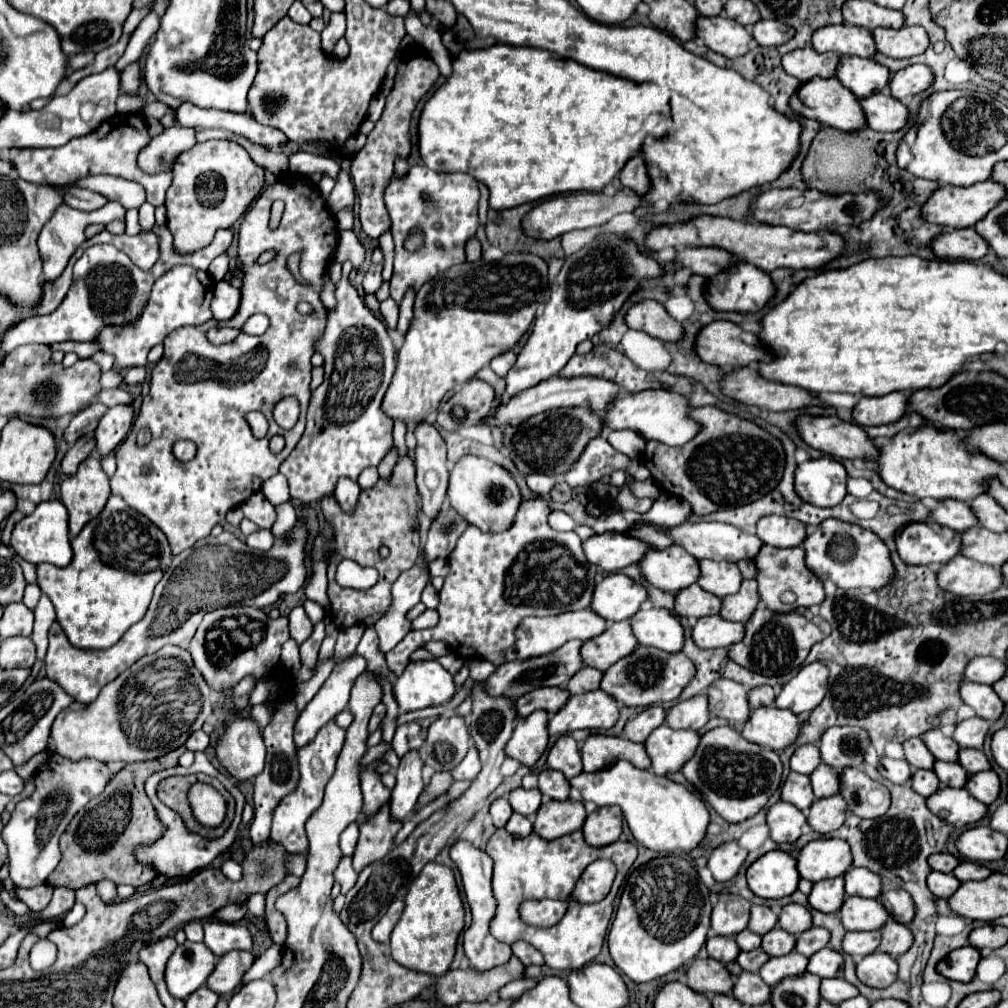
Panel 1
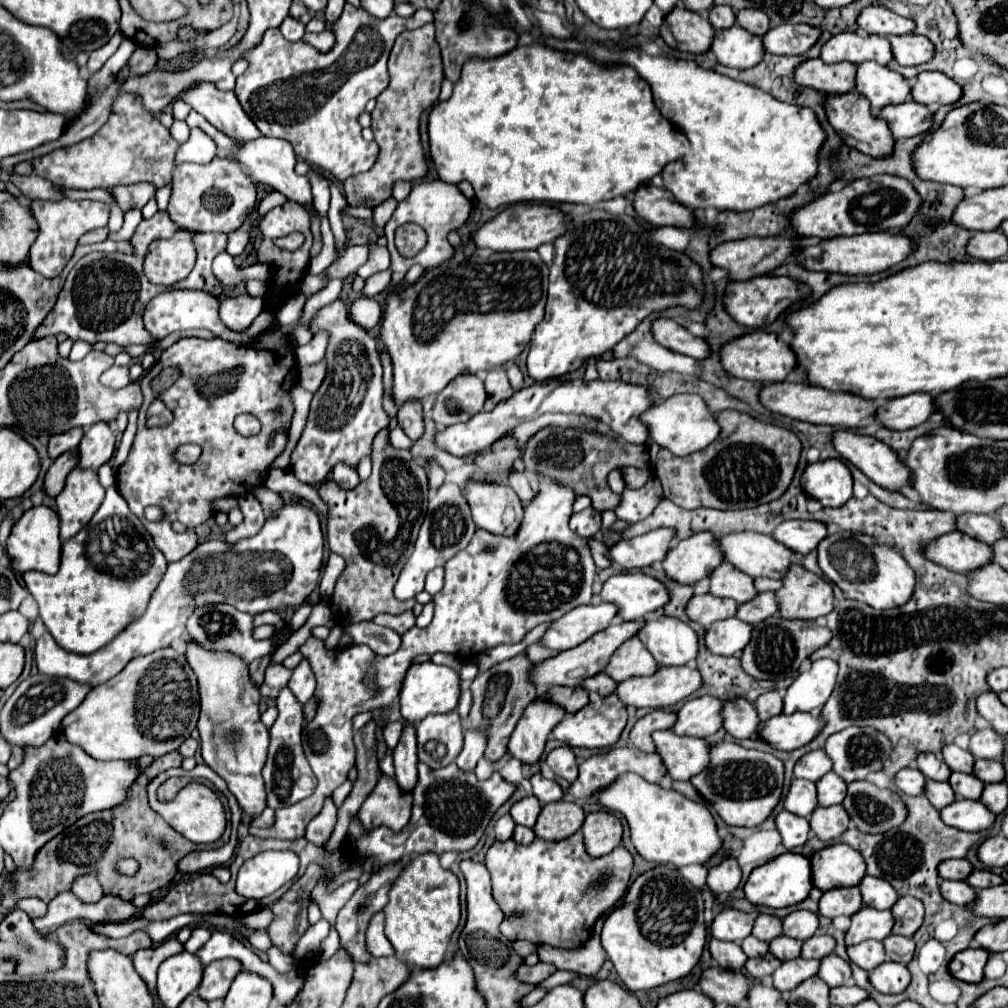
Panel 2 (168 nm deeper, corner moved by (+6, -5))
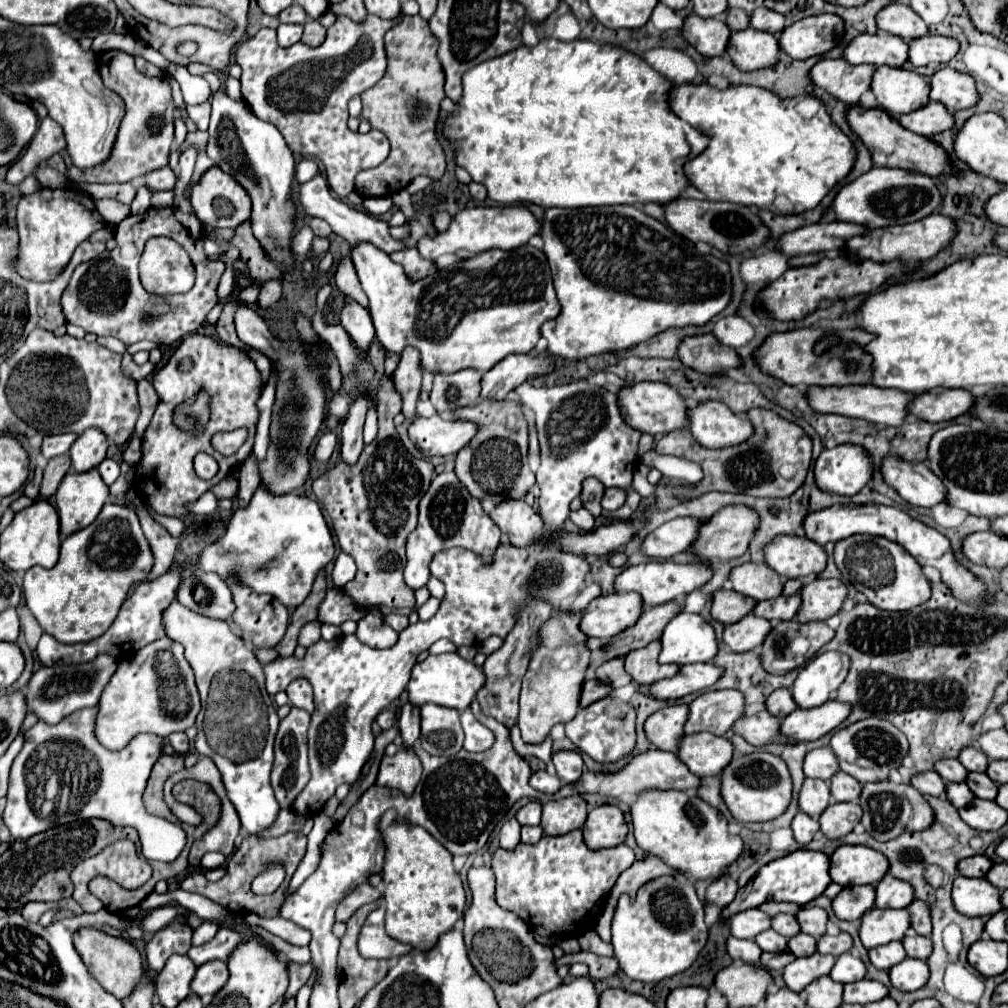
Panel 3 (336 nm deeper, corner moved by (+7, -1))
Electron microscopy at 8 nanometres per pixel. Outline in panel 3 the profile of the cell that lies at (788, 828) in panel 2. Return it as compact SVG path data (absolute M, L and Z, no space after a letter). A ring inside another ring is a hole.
M797 812L795 818L793 818L793 822L791 822L791 830L793 830L795 840L799 844L807 846L813 840L813 834L819 830L819 822L815 818L809 818L803 812Z

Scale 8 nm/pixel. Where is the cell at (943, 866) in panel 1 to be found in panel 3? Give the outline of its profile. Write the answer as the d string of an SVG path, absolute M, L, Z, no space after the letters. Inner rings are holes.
M977 854L977 856L971 856L971 858L963 858L963 860L959 862L957 870L959 870L959 874L961 874L961 876L969 876L969 878L983 878L983 876L989 872L989 868L991 868L991 866L993 866L993 862L991 862L987 856Z

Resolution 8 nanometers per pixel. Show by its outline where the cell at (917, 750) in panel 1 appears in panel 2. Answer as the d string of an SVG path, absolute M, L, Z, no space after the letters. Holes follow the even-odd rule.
M920 754L918 756L918 770L928 778L928 780L938 780L938 782L948 782L952 770L946 766L944 760L940 760L936 754Z

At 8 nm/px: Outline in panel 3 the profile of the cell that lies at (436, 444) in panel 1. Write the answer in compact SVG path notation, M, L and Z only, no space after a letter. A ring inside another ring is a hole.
M405 348L401 354L401 362L393 372L393 384L403 400L403 416L407 420L415 418L415 406L421 392L421 366L419 352L415 348Z

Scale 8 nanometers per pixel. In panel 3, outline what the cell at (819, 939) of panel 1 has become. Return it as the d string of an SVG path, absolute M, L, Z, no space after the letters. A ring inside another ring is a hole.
M841 932L837 936L829 936L825 934L823 938L817 940L817 952L819 954L831 954L831 956L839 956L843 952L851 950L851 936L847 932Z

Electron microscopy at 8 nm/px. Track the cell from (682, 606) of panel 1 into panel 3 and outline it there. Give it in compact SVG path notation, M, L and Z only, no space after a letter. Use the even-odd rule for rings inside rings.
M717 590L713 594L713 604L709 614L713 620L727 626L731 622L739 622L745 614L753 610L753 606L755 606L753 598L747 598L733 590Z

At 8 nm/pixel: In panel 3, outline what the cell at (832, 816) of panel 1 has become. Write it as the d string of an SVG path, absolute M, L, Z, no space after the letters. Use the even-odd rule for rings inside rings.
M855 802L829 804L825 812L819 816L821 832L831 840L837 840L849 834L859 820L861 820L861 808Z

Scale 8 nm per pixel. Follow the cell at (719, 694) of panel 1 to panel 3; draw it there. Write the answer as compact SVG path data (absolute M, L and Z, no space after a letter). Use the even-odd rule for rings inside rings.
M767 710L759 712L755 716L743 714L743 718L739 718L739 722L735 722L733 732L743 736L753 746L765 746L775 736L779 736L779 720L773 718Z

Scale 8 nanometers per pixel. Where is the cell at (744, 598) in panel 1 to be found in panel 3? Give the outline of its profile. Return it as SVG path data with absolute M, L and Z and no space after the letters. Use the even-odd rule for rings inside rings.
M797 594L779 596L779 598L757 602L753 614L767 618L767 620L791 620L795 616L799 604L801 604L801 598Z

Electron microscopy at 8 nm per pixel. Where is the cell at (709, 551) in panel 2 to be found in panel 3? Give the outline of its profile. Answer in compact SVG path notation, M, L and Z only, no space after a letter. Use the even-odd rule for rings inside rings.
M745 506L721 508L703 522L693 552L705 560L733 560L745 554L759 518Z

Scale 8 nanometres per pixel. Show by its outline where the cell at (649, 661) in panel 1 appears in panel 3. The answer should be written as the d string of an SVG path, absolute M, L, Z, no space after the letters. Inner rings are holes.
M711 662L707 664L685 664L679 668L679 674L673 678L665 678L661 682L653 682L649 686L649 694L657 700L677 700L687 694L699 692L703 688L713 686L719 680L723 670Z

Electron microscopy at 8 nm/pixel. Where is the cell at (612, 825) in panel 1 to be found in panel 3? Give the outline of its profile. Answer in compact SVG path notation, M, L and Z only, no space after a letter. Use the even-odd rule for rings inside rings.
M617 806L593 808L583 824L583 838L591 850L613 848L627 836L627 824L623 812Z

